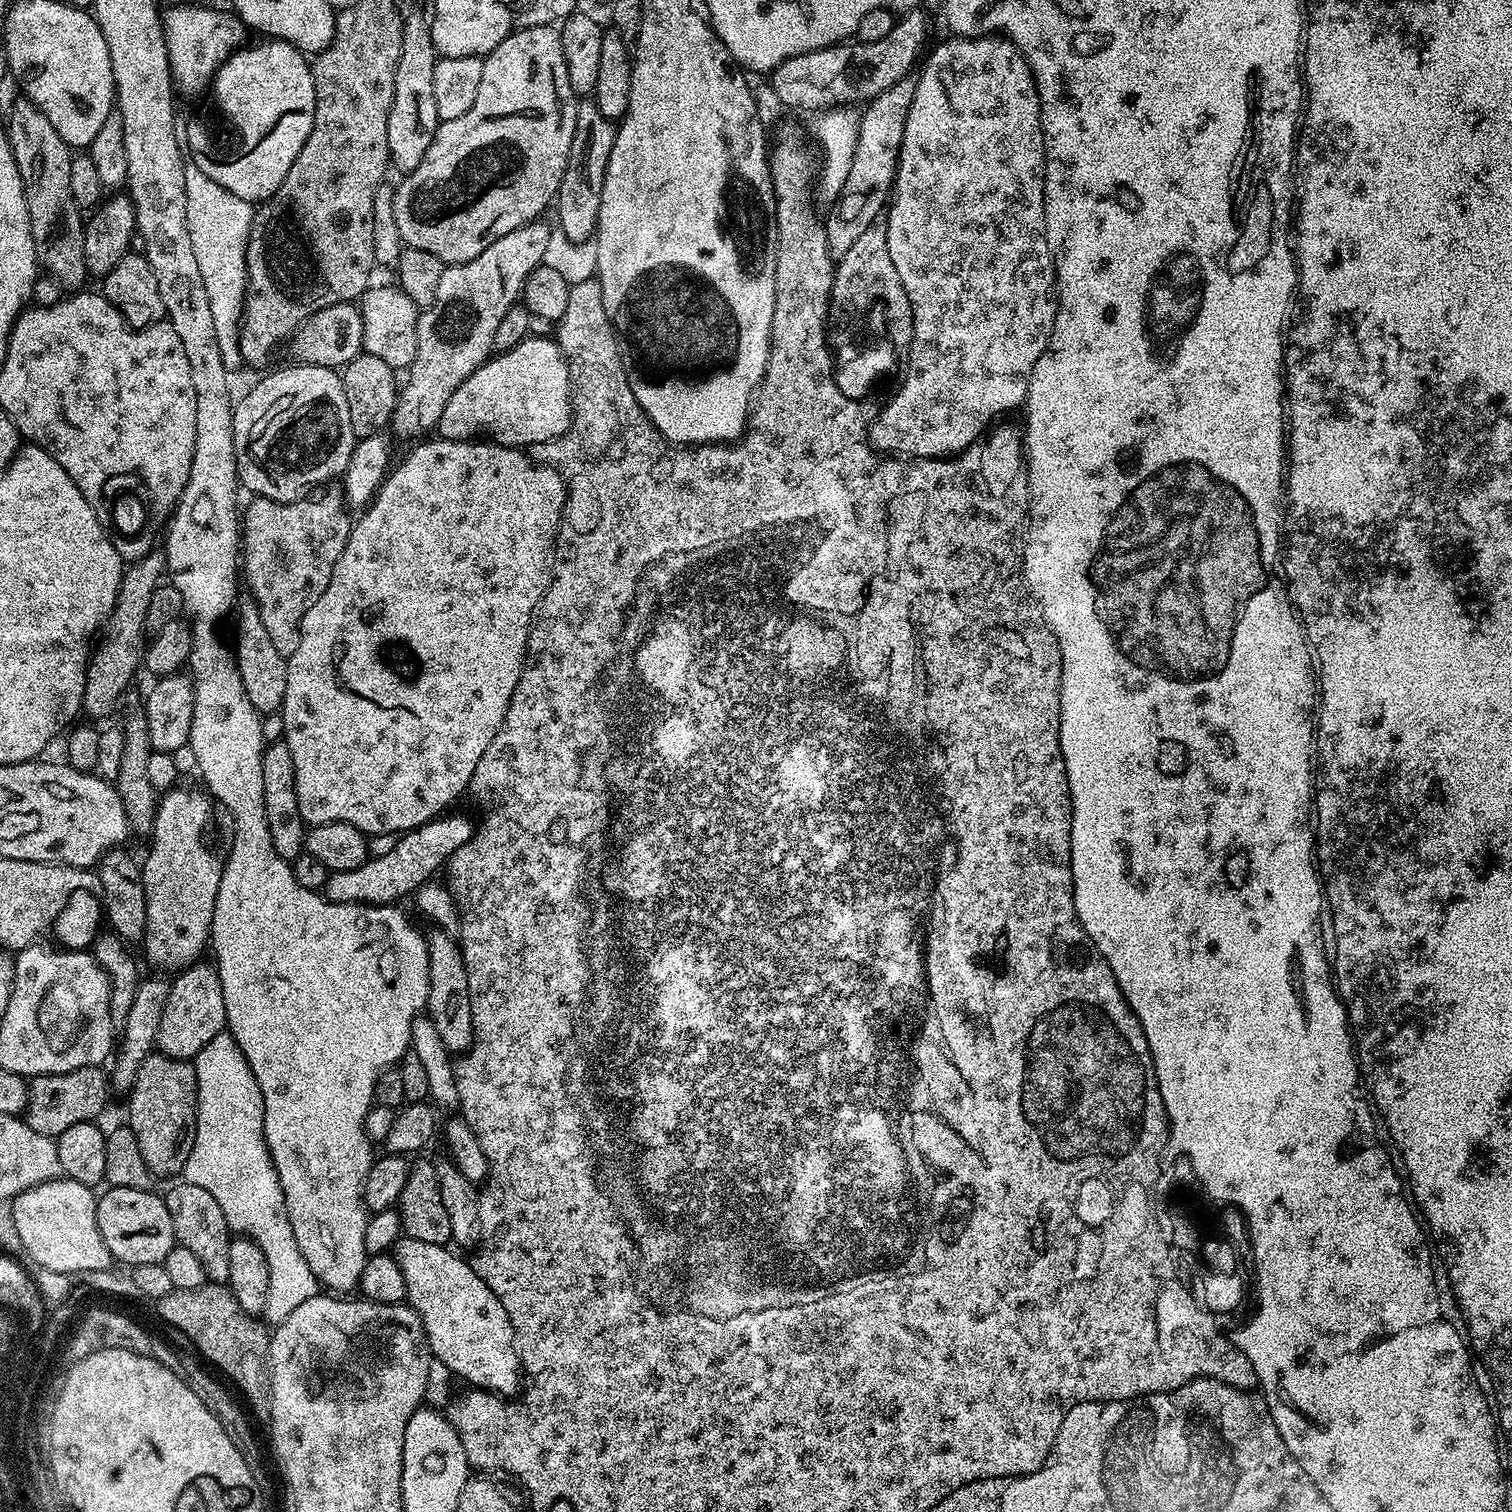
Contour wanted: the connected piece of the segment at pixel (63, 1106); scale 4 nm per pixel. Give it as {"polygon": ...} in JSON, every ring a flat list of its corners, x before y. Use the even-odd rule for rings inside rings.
{"polygon":[[86,1066,62,1074,34,1076,28,1085,28,1109,25,1110,23,1119,28,1121,30,1130,38,1130,38,1134,55,1138,62,1134,62,1130,78,1126,78,1122,95,1121,96,1115,103,1110,104,1103,108,1100,108,1092,110,1093,110,1076,100,1066]]}

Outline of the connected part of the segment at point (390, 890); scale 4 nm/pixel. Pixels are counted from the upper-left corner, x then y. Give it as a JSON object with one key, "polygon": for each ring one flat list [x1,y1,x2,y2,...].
{"polygon":[[441,814,435,820,403,833,394,850,384,856,372,856,355,870,331,873,323,889,328,899,339,904,396,904,407,892,422,887,472,837,474,820,472,824,468,816,448,815]]}

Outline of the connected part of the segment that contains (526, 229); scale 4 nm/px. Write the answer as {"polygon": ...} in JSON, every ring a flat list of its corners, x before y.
{"polygon":[[533,222,518,226,518,230,510,230,510,234,502,234,498,242,486,246,478,258,474,258,465,264,450,264,445,267,442,278,438,281,438,294,429,308,423,309,417,318,417,353,413,362,406,369,408,381,403,381,396,398,396,409,392,415,391,431,396,431,404,440,415,441,424,438,428,432,437,427,442,418,442,410,446,402,478,370,484,365,484,361,493,355,494,330,498,322,502,322,506,310,510,310,513,304,521,299,524,279,535,268,544,263,546,244,553,229,547,227,544,222]]}

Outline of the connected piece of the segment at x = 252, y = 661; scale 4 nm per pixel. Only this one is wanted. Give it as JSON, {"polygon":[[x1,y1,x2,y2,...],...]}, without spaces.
{"polygon":[[244,594,239,597,239,608,236,616,236,648,234,647,234,659,236,669,240,671,242,686,246,690,246,698,261,714,267,712,279,713,284,706,286,698,286,670,288,669,287,659,278,654,274,642,270,642,270,634,266,634,266,626,262,626,262,614,260,607,251,594]]}

